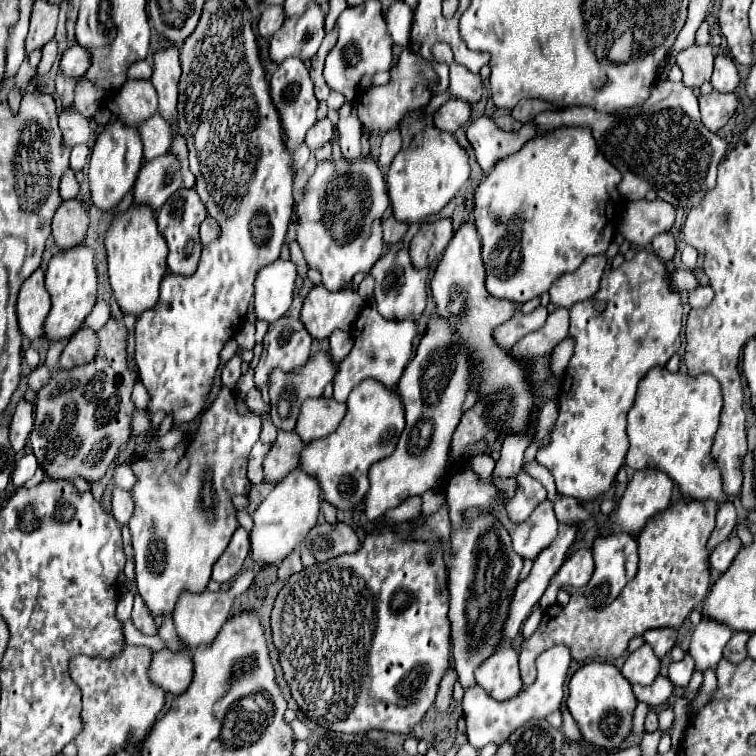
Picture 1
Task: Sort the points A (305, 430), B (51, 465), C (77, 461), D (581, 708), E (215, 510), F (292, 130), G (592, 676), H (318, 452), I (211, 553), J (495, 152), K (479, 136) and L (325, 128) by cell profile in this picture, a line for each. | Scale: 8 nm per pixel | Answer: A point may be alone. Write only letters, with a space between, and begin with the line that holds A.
A
B C
D G
E I
F
H
J K
L

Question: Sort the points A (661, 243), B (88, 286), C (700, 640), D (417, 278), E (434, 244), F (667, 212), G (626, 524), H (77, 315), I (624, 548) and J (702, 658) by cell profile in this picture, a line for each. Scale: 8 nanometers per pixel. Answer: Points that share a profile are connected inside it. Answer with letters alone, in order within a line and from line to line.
A
B H
C J
D
E
F
G
I

